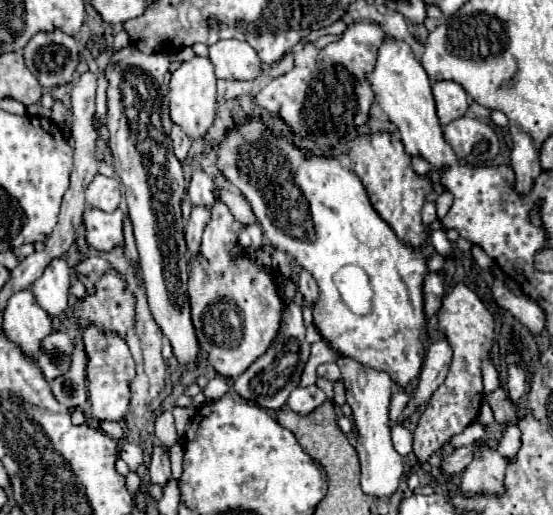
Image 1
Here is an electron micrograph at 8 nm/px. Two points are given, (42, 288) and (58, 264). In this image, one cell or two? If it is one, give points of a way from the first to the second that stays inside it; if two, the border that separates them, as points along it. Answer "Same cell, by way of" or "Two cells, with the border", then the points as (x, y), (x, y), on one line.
Same cell, by way of (42, 291), (58, 288)

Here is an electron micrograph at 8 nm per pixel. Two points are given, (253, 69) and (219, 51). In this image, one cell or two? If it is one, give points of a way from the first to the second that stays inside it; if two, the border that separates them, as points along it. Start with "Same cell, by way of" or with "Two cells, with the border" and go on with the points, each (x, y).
Same cell, by way of (251, 71)

